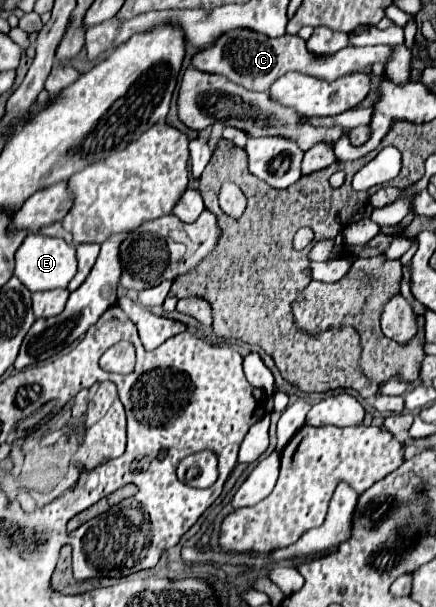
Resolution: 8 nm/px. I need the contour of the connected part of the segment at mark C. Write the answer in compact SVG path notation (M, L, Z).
M235 28L231 32L221 34L211 46L199 50L191 64L197 70L209 72L209 74L221 74L229 78L233 84L239 84L247 90L257 90L265 92L269 86L281 78L287 72L301 72L309 74L321 80L337 80L341 76L347 76L357 70L365 70L373 64L381 64L387 68L387 62L393 56L393 46L365 46L365 48L353 48L347 46L335 54L327 56L317 56L307 50L307 42L299 38L297 34L285 34L281 38L269 38L265 34L257 34L249 28Z

